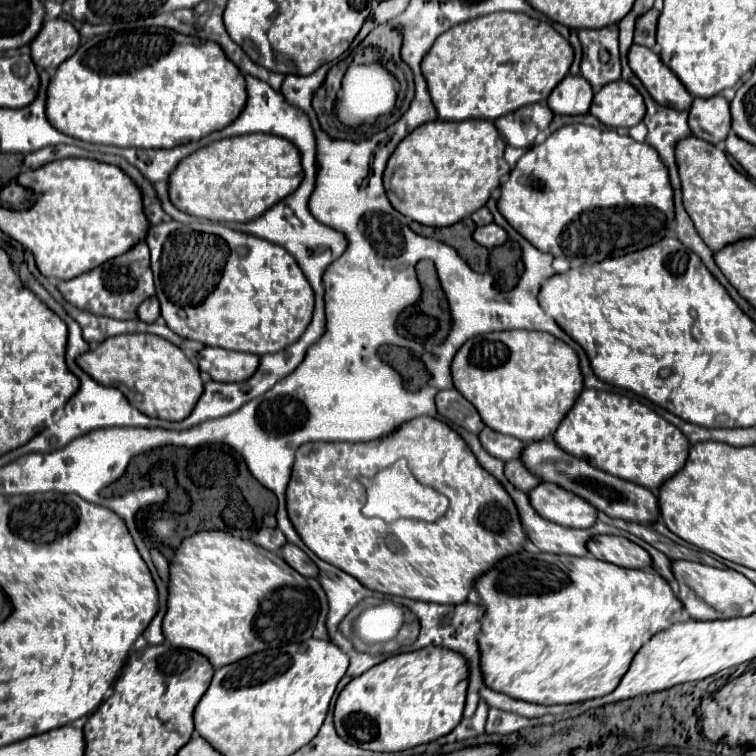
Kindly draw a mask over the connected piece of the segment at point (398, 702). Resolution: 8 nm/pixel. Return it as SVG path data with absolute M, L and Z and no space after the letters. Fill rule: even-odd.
M422 648L396 654L368 674L344 686L336 700L336 732L364 750L398 752L452 732L460 720L468 690L466 658L446 648Z

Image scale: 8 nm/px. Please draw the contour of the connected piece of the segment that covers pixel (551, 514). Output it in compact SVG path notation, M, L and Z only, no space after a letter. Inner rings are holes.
M542 482L538 484L530 494L528 494L532 508L542 516L548 518L550 522L562 524L562 526L572 526L572 528L590 528L590 526L580 526L580 524L596 524L598 520L598 510L584 502L580 496L566 492L562 486L556 486L552 482Z

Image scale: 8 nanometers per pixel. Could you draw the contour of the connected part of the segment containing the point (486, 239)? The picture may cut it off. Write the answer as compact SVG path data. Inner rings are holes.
M488 224L488 226L482 226L482 228L476 228L474 232L474 240L486 248L494 248L494 246L500 246L508 240L508 234L504 228L500 228L498 224Z

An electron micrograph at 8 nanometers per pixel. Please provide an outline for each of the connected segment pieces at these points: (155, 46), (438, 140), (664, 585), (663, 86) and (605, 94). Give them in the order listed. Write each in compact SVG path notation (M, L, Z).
M130 28L84 40L80 50L58 66L48 86L48 120L60 132L92 144L176 148L230 126L242 114L246 100L244 74L230 62L220 44L184 36L170 28Z
M432 120L404 138L384 170L384 188L392 206L426 226L450 226L480 210L500 178L510 174L504 160L506 142L490 120Z
M524 550L504 558L496 568L480 576L474 590L486 606L480 632L484 684L534 704L572 704L614 692L636 652L654 634L666 630L672 616L682 610L680 598L662 576L620 568L592 556L576 558Z
M634 44L628 54L628 64L658 104L670 104L676 110L688 110L692 106L692 96L684 84L652 50Z
M616 80L596 92L590 106L590 114L600 120L600 128L612 128L618 134L626 134L636 142L646 142L644 98L630 82Z

